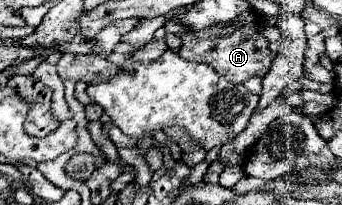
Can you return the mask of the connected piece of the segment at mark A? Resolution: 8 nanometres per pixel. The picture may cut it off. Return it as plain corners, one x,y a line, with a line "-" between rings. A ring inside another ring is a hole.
241,16
241,18
237,18
237,22
241,22
243,28
233,32
231,36
219,38
219,40
197,40
189,32
183,34
183,48
181,48
179,56
185,60
193,60
193,62
205,62
213,70
217,70
217,74
229,78
231,82
243,84
245,80
249,80
253,76
263,78
269,72
275,56
269,50
267,38
263,34
259,34
259,30
253,28
255,24
259,24
259,16

